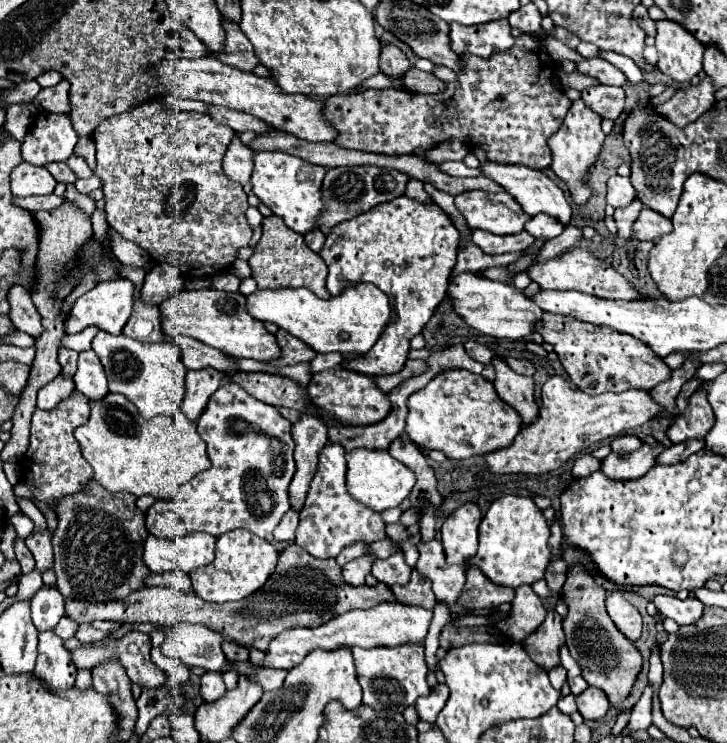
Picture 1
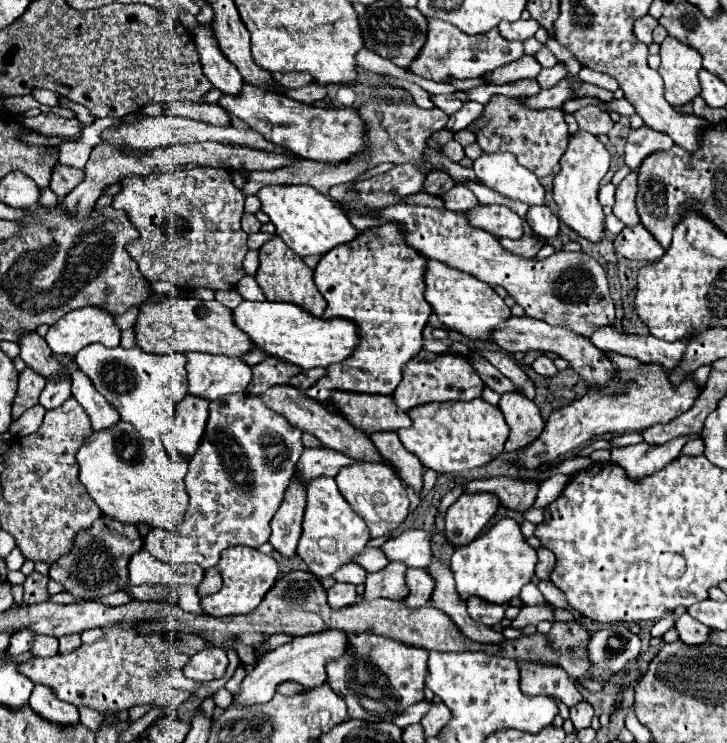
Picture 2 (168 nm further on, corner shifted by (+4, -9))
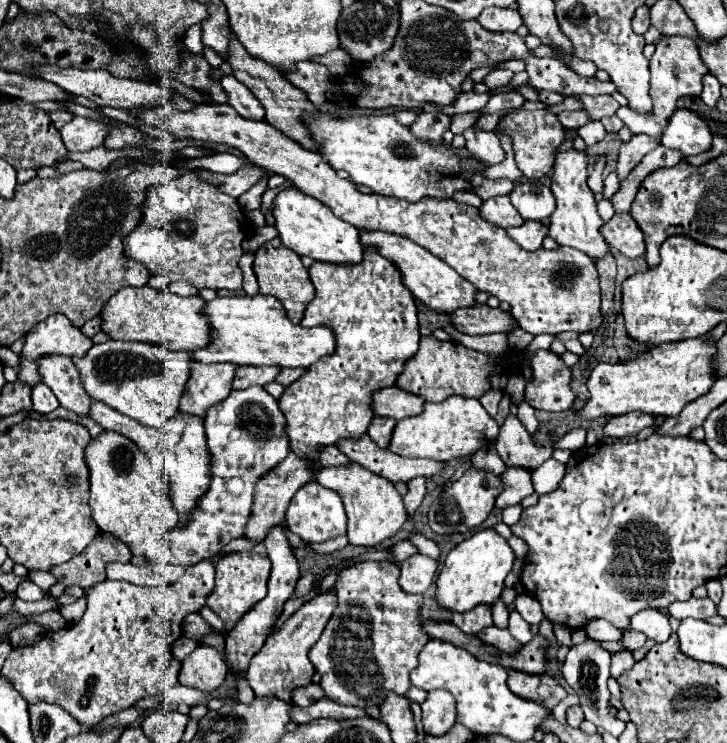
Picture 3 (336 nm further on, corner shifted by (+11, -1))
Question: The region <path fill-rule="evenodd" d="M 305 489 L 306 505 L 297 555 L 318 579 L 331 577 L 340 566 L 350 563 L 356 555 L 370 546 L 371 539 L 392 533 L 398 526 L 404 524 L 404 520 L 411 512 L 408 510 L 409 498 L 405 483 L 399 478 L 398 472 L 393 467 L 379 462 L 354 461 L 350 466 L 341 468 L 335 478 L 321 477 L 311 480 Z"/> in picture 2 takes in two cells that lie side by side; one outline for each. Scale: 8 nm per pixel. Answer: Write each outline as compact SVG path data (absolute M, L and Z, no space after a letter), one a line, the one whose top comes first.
M354 461L350 466L341 468L335 476L340 495L348 502L356 515L364 520L368 527L370 539L377 539L392 533L398 526L404 524L411 512L405 483L399 478L393 467L379 462Z
M332 477L311 480L305 487L306 505L302 523L302 535L297 555L306 563L318 579L331 577L340 566L350 563L356 555L370 546L371 539L364 520L352 511Z

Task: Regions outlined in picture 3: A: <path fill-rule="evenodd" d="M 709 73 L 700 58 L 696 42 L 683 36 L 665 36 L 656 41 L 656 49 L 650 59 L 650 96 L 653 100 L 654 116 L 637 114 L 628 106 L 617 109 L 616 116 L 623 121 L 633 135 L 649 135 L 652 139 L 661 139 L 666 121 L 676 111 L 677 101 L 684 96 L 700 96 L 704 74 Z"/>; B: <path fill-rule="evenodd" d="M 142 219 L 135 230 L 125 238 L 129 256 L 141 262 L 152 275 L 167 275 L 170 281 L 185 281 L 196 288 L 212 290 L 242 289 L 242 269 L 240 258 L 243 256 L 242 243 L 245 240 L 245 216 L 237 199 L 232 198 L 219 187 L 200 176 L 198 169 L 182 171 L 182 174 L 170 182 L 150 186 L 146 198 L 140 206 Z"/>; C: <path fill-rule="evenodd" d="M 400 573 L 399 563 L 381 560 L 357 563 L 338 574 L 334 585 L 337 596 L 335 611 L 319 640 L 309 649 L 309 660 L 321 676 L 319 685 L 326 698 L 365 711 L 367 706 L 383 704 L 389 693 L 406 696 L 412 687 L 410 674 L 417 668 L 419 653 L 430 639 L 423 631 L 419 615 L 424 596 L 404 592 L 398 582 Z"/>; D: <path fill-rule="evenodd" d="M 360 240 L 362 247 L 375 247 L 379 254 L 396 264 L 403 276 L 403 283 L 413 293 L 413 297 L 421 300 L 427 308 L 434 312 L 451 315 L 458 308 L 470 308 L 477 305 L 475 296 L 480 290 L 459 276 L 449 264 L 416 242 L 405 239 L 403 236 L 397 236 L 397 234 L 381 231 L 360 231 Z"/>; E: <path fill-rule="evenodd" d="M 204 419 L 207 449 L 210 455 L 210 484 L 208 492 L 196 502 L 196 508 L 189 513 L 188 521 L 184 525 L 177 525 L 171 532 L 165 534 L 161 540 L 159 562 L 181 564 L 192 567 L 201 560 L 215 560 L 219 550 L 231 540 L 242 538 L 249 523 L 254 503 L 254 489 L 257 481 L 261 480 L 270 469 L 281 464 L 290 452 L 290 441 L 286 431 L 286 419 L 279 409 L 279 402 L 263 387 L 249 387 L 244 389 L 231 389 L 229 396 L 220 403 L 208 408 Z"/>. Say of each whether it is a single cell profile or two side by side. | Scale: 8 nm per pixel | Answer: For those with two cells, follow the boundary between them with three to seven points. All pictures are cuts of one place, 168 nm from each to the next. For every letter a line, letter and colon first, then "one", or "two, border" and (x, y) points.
A: one
B: one
C: one
D: one
E: one

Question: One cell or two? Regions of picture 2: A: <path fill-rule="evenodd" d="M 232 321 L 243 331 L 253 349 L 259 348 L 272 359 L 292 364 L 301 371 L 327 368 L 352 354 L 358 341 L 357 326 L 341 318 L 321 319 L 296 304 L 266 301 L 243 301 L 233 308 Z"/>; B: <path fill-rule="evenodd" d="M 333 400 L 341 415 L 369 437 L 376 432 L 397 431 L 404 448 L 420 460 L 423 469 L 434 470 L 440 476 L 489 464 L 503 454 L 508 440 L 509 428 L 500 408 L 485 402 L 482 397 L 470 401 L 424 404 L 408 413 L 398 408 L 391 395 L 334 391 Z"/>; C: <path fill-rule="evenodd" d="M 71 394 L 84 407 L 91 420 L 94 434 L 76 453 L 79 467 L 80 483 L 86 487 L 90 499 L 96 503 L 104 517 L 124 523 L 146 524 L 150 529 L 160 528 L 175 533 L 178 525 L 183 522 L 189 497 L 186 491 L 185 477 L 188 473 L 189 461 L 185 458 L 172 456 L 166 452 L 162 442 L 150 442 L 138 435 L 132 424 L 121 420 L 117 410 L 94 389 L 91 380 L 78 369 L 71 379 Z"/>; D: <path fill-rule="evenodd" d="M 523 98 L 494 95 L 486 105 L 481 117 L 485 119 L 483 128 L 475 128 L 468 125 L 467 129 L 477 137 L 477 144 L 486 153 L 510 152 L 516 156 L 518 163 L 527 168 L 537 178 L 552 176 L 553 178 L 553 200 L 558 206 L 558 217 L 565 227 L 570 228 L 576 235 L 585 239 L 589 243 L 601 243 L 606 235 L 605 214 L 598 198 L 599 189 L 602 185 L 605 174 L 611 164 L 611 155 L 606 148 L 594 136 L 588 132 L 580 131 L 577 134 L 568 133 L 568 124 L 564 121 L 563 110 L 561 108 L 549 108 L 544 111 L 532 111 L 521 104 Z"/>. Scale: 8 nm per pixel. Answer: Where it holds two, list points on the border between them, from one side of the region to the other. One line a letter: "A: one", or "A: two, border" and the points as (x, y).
A: one
B: two, border (408, 413), (411, 424), (397, 431)
C: two, border (121, 420), (107, 430), (94, 431)
D: two, border (571, 135), (568, 138), (566, 149), (559, 158), (560, 169), (555, 174), (555, 177)

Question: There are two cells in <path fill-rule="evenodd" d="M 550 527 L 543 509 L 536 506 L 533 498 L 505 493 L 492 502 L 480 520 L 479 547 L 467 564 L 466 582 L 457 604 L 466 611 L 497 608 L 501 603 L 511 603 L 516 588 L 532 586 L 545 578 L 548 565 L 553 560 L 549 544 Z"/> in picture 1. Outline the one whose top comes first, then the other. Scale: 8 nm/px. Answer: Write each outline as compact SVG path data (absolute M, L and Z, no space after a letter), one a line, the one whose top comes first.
M505 493L492 502L482 516L479 547L467 566L479 567L485 578L497 585L505 585L514 590L522 585L532 586L534 582L545 578L548 565L553 560L549 544L550 527L543 509L536 506L533 498Z
M467 566L466 582L462 588L457 604L468 610L497 608L501 603L511 603L515 590L505 585L497 585L485 578L479 567Z

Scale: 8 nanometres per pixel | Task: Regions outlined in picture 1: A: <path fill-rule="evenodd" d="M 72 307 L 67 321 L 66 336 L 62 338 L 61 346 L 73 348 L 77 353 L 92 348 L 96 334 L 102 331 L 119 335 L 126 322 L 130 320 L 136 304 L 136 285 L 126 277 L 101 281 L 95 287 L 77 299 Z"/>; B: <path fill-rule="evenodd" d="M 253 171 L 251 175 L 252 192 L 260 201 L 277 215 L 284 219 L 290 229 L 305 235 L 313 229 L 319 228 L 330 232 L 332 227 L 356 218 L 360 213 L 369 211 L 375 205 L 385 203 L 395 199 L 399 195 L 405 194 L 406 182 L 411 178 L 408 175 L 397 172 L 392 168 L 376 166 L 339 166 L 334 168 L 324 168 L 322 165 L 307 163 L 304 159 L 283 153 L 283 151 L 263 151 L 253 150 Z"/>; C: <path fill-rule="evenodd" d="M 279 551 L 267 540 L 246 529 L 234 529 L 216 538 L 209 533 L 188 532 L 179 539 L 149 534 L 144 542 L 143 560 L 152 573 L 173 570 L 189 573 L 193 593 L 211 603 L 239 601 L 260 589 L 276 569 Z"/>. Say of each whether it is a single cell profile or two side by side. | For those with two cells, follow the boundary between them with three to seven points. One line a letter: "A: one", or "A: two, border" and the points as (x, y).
A: two, border (101, 329), (98, 326), (90, 325), (78, 332), (67, 334)
B: two, border (327, 168), (319, 188), (322, 208), (315, 218), (315, 225), (317, 227)
C: two, border (217, 538), (214, 543), (214, 557), (211, 561), (189, 573)

